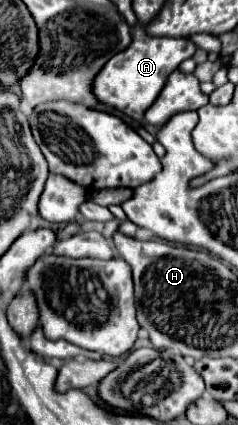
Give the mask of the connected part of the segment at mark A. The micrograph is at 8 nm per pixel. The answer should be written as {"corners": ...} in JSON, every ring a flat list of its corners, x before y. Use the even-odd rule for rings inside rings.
{"corners":[[144,26,132,28,132,42,126,50,118,52,100,70,94,80,94,94,102,104,118,108,134,120,142,120,144,112,158,98,170,72,174,72,186,58,194,56,196,44,190,38,156,38,148,36]]}

